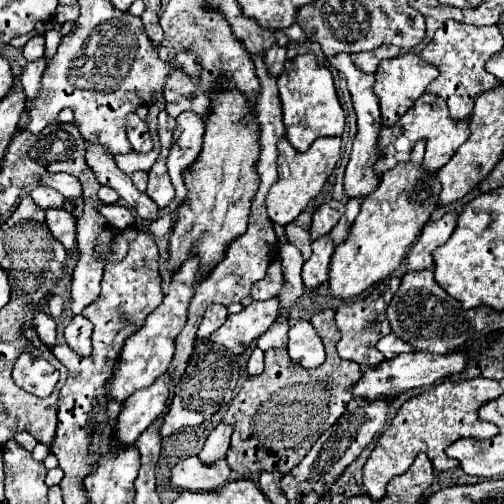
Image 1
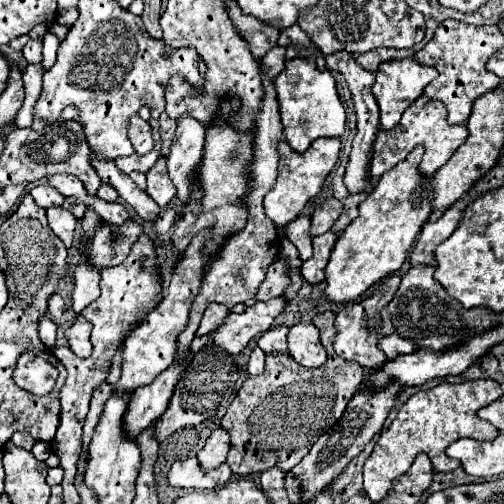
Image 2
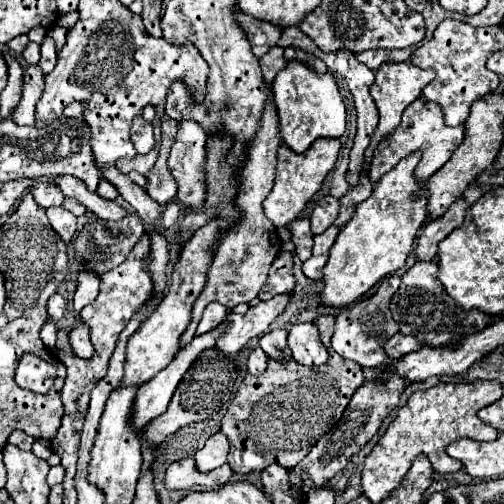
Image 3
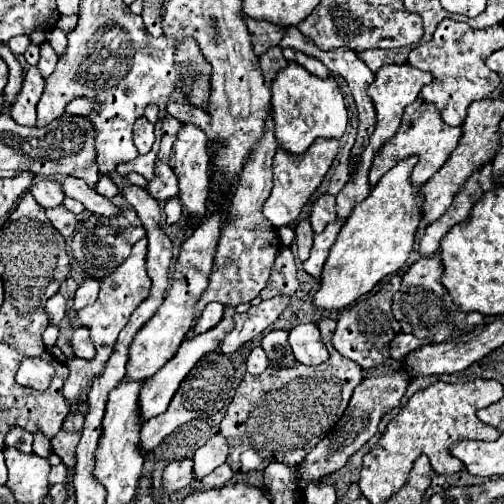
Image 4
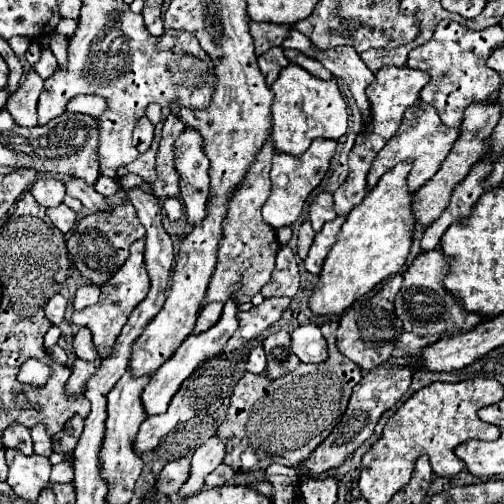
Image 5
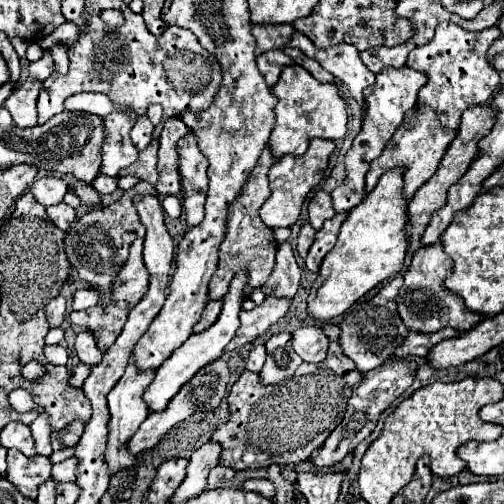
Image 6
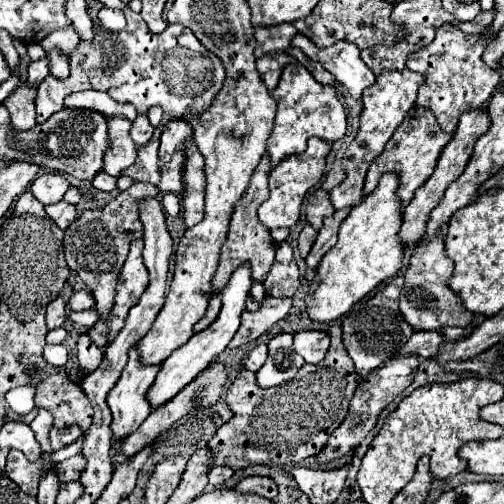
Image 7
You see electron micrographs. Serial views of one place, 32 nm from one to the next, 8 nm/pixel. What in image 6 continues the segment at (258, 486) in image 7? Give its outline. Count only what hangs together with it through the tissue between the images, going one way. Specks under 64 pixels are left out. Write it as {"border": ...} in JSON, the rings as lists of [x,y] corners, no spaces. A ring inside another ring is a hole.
{"border":[[[246,480],[242,484],[244,490],[252,490],[252,492],[258,492],[262,494],[264,498],[274,498],[274,484],[270,480]]]}

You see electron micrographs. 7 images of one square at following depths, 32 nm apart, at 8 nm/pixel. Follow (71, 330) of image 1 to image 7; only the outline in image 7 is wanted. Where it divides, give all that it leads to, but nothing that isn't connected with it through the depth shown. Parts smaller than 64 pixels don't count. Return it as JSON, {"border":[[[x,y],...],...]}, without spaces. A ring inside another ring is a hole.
{"border":[[[88,334],[78,336],[78,344],[76,344],[76,356],[80,360],[80,366],[86,372],[92,372],[100,366],[104,352],[100,352],[100,348],[96,348],[96,344],[92,344],[92,338]]]}

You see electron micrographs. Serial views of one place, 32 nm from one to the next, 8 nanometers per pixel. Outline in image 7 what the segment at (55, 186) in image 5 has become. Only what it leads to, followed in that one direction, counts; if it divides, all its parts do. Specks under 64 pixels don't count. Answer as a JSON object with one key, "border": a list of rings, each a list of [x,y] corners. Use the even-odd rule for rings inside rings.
{"border":[[[48,172],[42,174],[40,178],[36,178],[30,186],[30,192],[36,196],[36,200],[40,200],[42,204],[56,204],[64,198],[66,190],[68,190],[70,182],[56,172]]]}

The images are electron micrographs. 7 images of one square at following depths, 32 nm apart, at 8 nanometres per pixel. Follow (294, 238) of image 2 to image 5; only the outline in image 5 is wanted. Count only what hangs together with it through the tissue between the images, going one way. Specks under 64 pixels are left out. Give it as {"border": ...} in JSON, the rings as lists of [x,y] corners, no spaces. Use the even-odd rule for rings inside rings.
{"border":[[[306,220],[306,222],[302,222],[302,226],[300,226],[300,230],[298,230],[298,256],[304,260],[306,256],[308,256],[308,250],[310,250],[310,246],[312,246],[312,242],[314,242],[314,230],[312,230],[312,226],[310,226],[310,222]]]}

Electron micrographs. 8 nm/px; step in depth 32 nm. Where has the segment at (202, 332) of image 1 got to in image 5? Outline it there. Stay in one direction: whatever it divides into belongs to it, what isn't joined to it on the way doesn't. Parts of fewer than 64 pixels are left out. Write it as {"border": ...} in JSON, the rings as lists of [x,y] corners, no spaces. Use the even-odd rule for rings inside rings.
{"border":[[[210,302],[210,304],[200,312],[200,318],[198,318],[198,322],[196,322],[192,334],[206,332],[210,326],[214,326],[214,324],[220,320],[222,308],[224,308],[224,304],[220,304],[220,302]]]}

